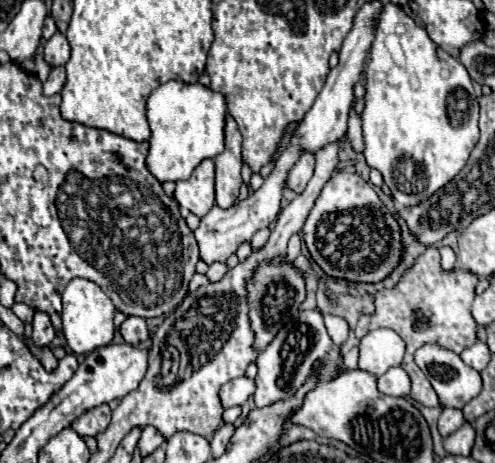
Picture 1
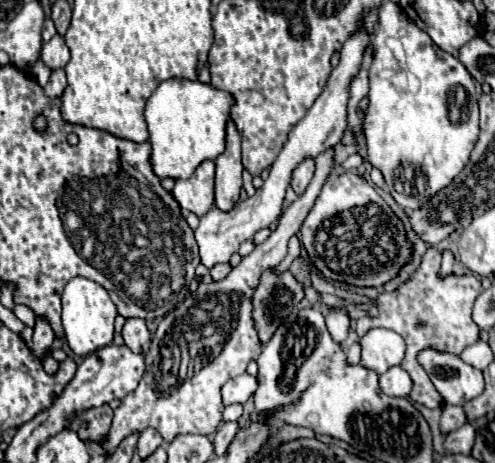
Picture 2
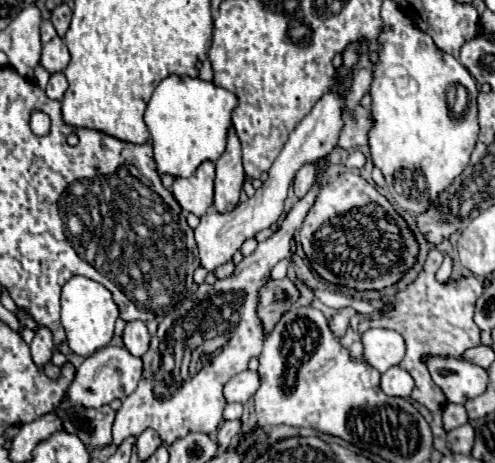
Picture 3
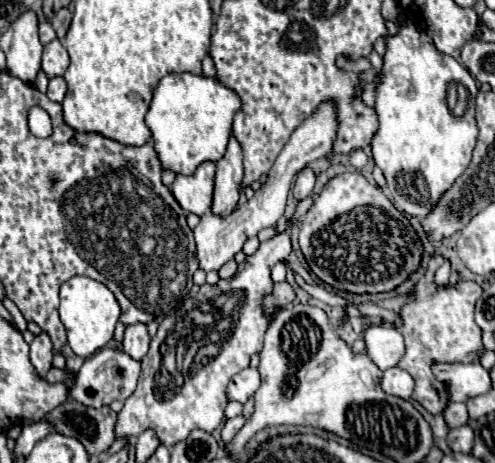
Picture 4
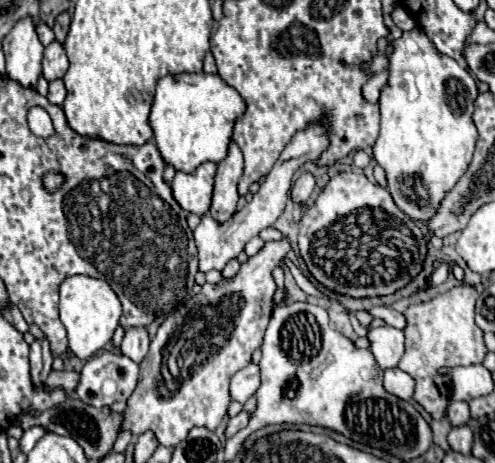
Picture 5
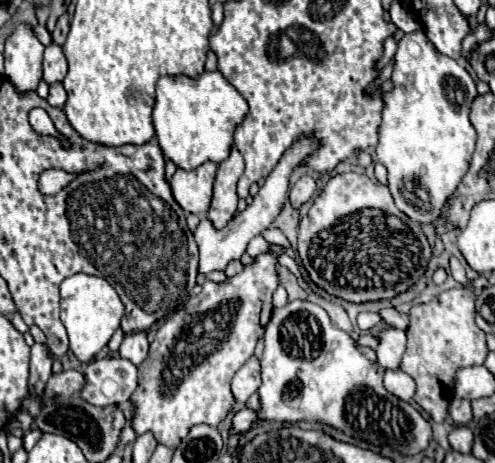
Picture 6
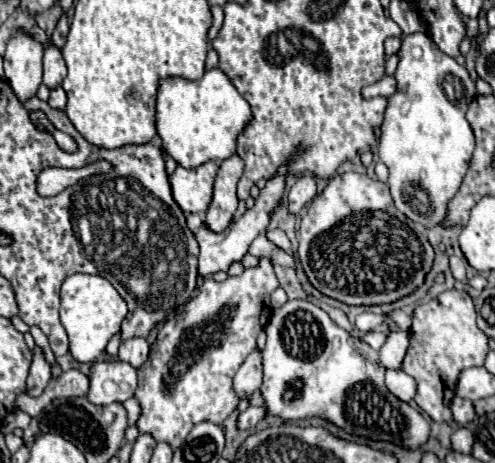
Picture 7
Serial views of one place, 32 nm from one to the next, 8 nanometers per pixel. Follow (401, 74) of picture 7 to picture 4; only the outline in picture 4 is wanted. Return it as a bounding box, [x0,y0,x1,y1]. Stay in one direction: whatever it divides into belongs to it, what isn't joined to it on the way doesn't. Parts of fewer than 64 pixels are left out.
[372,24,478,218]

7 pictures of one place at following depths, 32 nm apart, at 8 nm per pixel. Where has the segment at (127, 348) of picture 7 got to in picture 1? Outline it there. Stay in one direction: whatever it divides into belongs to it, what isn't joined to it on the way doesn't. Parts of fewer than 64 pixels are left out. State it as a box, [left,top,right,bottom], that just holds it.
[120,316,150,346]

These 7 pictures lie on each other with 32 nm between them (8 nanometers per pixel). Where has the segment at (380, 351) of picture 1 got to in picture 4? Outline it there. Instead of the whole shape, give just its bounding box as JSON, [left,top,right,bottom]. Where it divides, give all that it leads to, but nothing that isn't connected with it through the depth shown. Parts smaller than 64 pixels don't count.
[364,326,404,370]

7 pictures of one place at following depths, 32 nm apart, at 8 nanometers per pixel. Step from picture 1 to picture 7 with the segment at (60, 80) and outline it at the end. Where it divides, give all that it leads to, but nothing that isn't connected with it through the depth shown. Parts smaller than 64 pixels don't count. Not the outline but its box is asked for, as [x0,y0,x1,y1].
[48,86,66,110]

